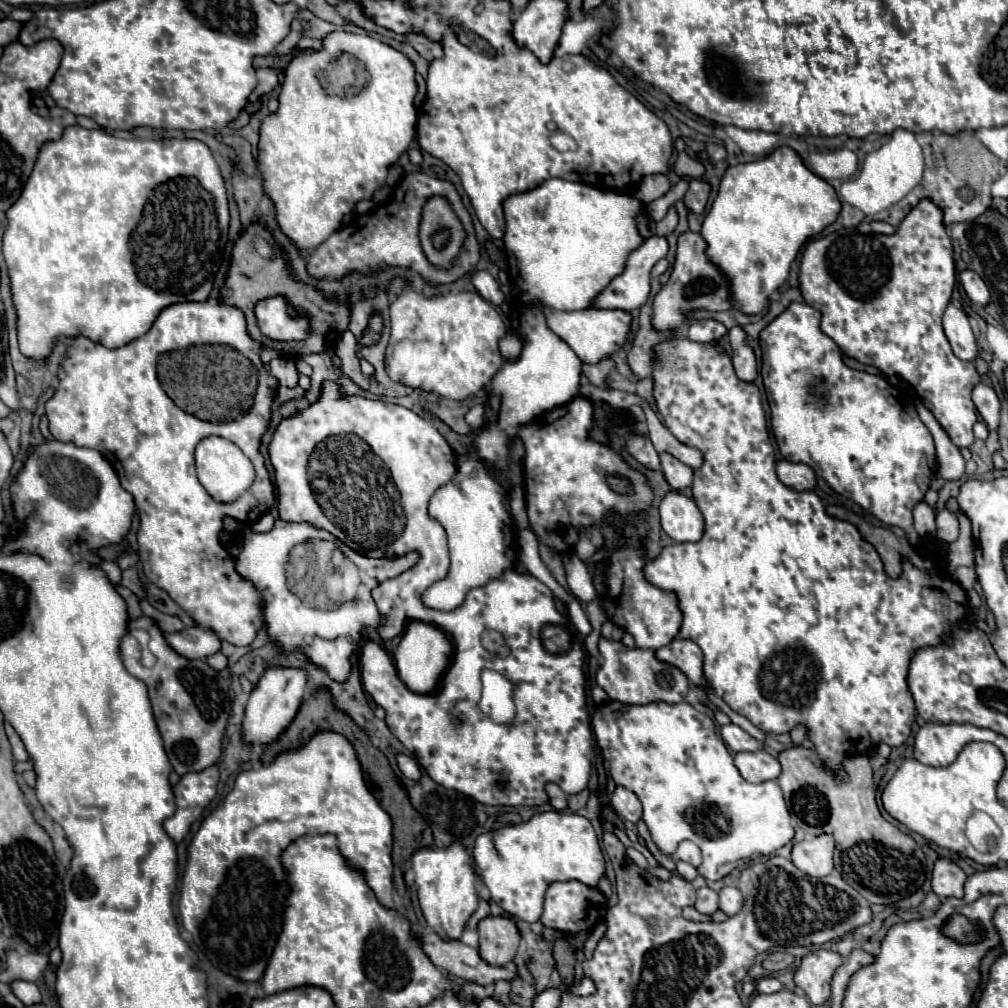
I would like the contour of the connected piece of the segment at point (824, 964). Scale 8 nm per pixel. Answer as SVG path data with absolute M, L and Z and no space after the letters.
M820 949L800 959L800 967L794 973L794 983L804 989L814 1005L822 1005L830 999L830 981L840 965L842 957L838 953Z

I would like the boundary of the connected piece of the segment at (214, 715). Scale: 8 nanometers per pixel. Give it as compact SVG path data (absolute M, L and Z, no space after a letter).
M150 617L132 619L130 629L148 631L150 633L148 647L158 657L156 665L150 669L142 665L126 665L126 669L128 673L144 681L148 687L154 719L164 739L164 749L174 771L178 775L184 775L214 765L222 751L222 735L232 705L232 697L228 693L222 693L222 689L218 687L216 671L208 665L206 659L186 659L180 653L176 653L164 639L164 633L158 627L158 623Z

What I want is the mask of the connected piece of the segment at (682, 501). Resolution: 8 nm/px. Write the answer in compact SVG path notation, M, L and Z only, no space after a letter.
M670 491L660 503L662 529L674 541L698 541L704 533L704 517L694 499L680 491Z

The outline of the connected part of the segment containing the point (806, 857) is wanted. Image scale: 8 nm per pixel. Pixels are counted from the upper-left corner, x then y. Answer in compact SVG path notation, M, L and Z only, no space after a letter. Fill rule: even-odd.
M818 835L792 847L792 863L810 877L826 877L834 871L834 837Z

